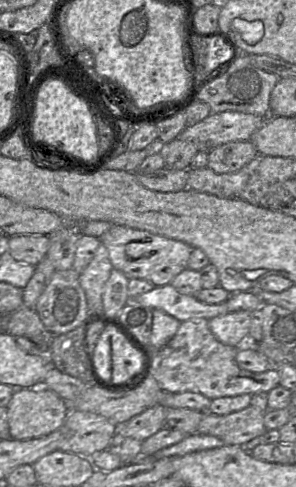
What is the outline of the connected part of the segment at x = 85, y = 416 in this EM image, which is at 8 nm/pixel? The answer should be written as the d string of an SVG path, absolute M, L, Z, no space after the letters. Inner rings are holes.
M71 408L64 426L71 431L71 437L64 439L59 449L85 457L108 449L116 429L116 424L102 415Z

